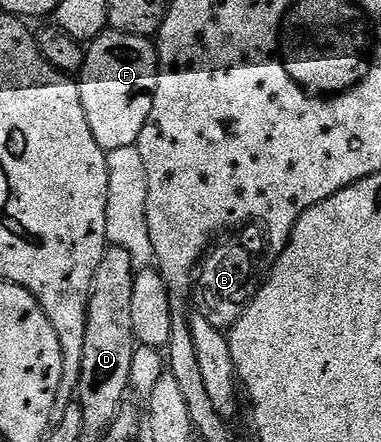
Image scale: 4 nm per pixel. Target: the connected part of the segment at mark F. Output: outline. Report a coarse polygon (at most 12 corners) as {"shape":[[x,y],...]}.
{"shape":[[108,30],[87,45],[82,110],[105,152],[152,113],[157,45]]}

